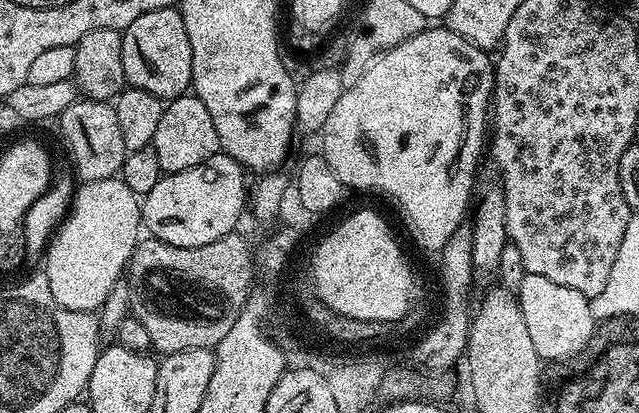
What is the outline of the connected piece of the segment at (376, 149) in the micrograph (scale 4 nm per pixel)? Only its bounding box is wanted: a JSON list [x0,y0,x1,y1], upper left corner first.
[319,26,495,254]

